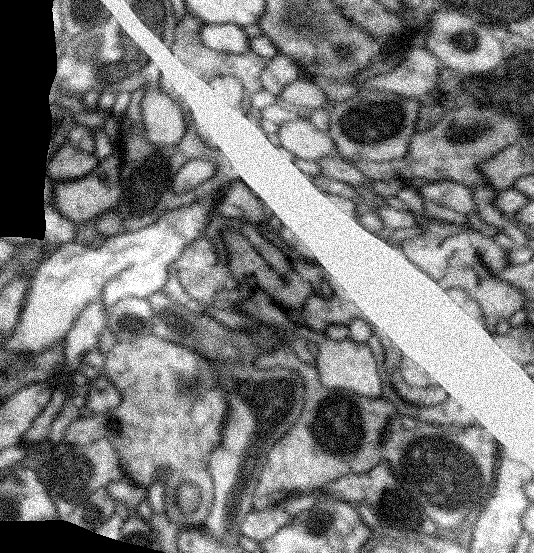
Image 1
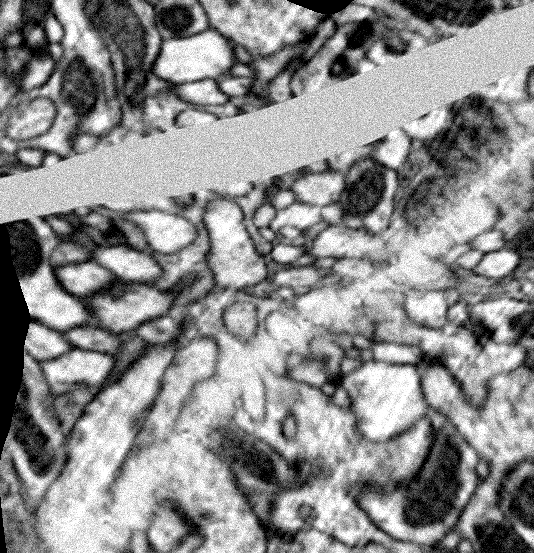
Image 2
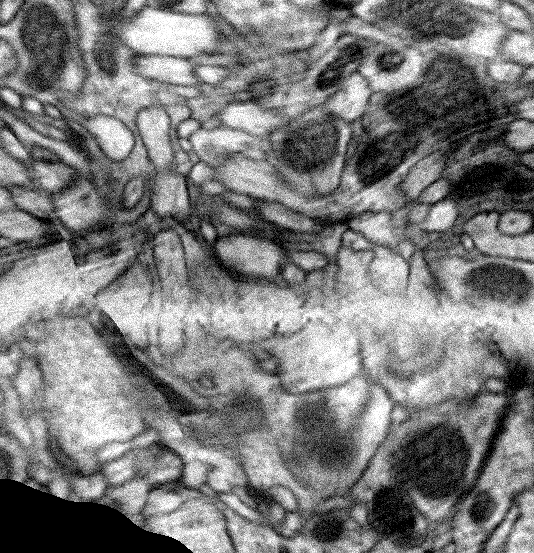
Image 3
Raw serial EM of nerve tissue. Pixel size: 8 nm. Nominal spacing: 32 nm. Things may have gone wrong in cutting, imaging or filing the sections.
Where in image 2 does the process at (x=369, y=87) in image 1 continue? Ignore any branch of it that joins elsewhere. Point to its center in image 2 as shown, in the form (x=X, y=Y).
(x=395, y=149)

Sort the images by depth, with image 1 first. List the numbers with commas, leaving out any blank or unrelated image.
1, 3, 2

